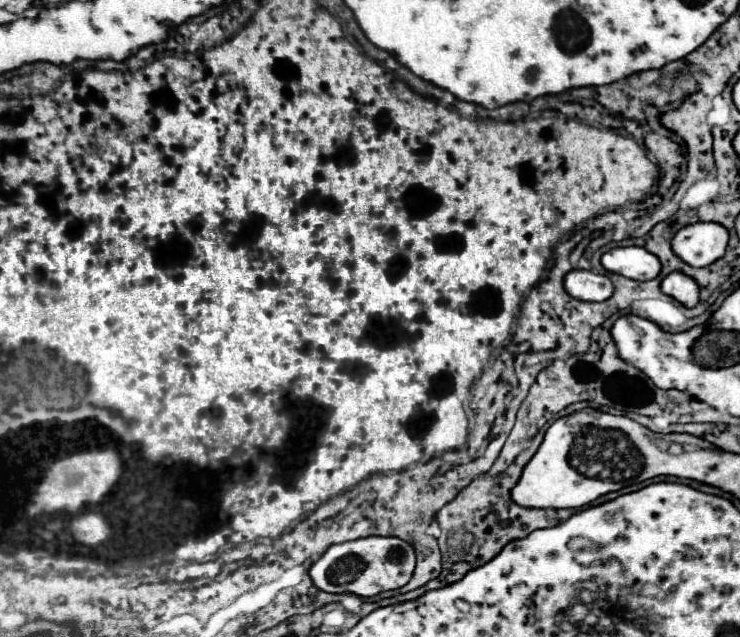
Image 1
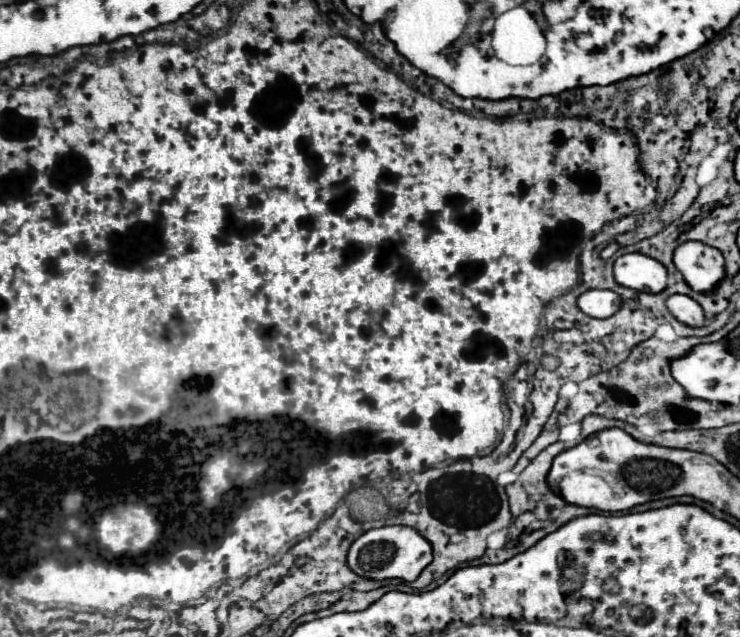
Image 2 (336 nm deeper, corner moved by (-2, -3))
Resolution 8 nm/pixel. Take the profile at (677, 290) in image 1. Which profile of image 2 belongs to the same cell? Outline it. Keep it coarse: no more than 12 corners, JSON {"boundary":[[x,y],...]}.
{"boundary":[[671,294],[667,308],[679,322],[701,326],[701,306],[685,294]]}

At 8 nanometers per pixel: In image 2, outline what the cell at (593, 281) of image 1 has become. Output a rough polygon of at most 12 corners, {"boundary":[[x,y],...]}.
{"boundary":[[587,290],[577,298],[581,312],[609,318],[621,308],[613,290]]}

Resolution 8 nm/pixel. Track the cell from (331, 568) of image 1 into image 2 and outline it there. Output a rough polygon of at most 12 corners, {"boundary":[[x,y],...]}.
{"boundary":[[409,526],[353,540],[347,566],[361,578],[413,582],[431,544]]}

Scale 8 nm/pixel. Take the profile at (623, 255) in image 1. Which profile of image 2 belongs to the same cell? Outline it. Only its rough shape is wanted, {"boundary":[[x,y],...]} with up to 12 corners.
{"boundary":[[623,254],[615,280],[639,292],[661,292],[667,270],[651,256]]}

